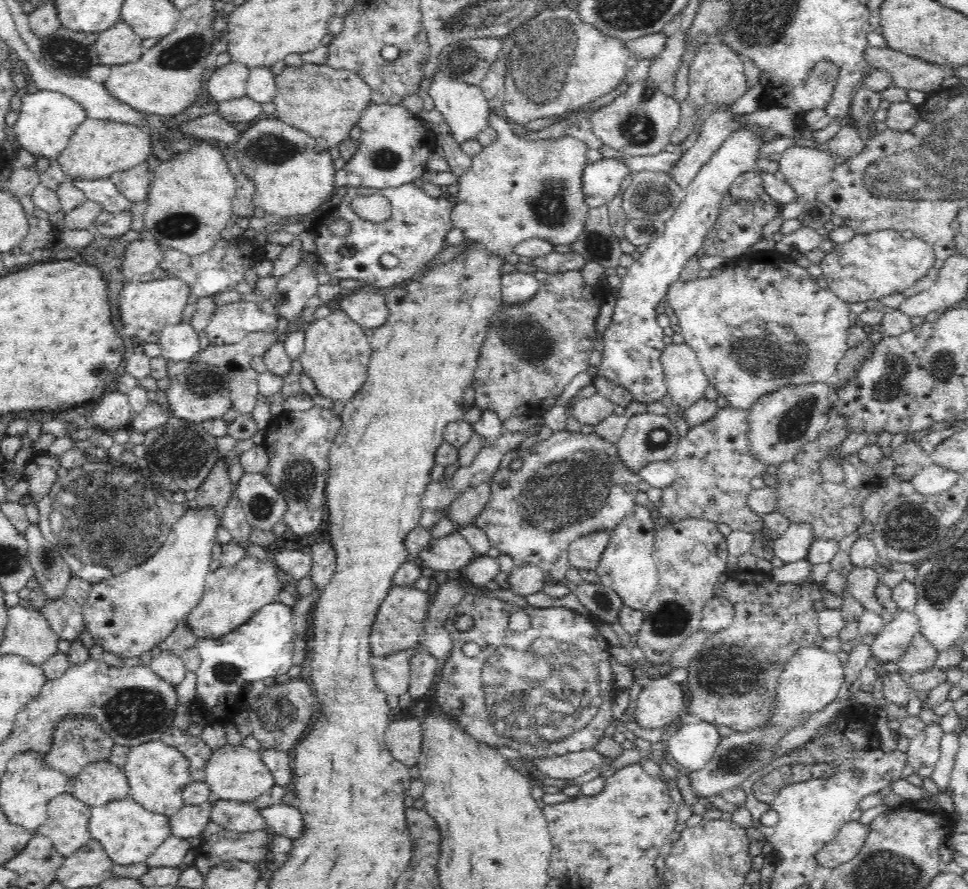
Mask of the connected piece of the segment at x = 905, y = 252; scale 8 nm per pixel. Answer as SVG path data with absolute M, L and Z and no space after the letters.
M879 230L858 234L849 242L834 245L832 251L825 253L820 265L828 289L850 305L902 293L926 276L934 264L934 251L924 240L916 237L906 240L896 230Z

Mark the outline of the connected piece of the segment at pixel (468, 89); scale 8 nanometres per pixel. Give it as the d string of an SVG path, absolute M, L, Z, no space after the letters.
M438 72L434 74L429 94L448 123L450 136L457 145L461 146L466 140L478 140L478 134L489 126L491 107L480 86L464 84Z

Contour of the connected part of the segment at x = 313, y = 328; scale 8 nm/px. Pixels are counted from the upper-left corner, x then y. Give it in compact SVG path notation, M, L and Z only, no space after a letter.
M344 309L331 310L320 320L304 326L305 345L298 360L304 373L312 378L318 394L334 402L350 400L365 383L372 354L364 327L352 320Z

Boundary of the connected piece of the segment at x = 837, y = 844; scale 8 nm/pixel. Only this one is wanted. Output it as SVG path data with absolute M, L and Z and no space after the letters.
M856 820L846 822L834 840L815 854L815 862L818 866L831 869L850 862L861 851L868 833L868 825Z

